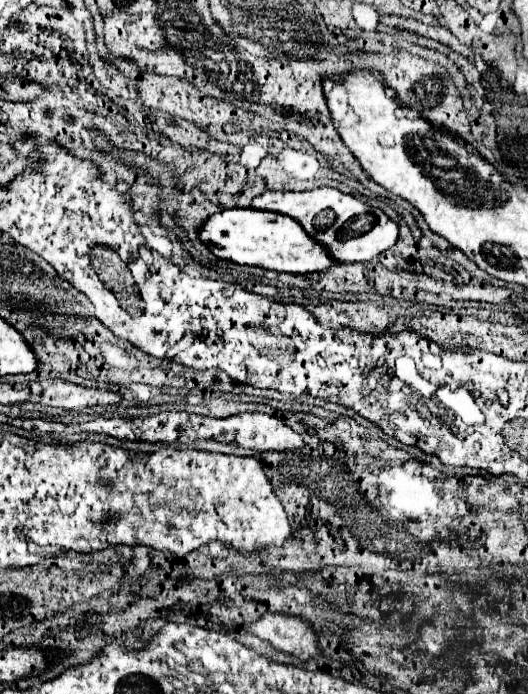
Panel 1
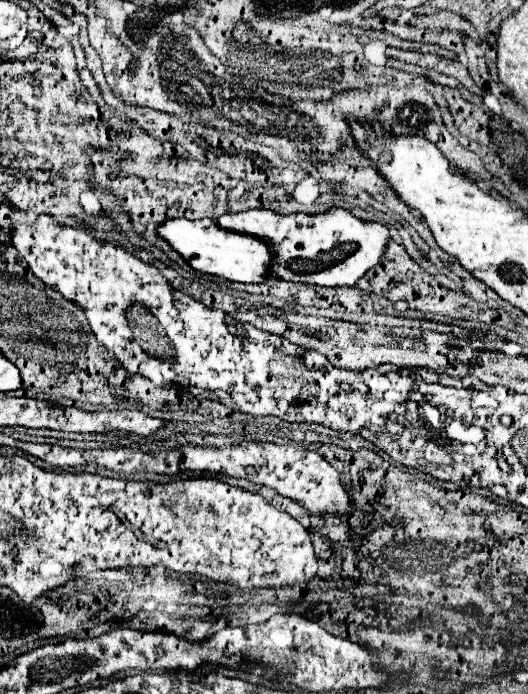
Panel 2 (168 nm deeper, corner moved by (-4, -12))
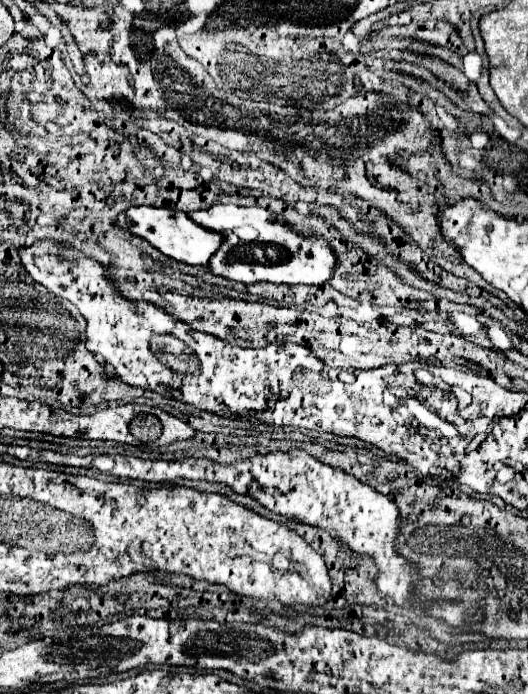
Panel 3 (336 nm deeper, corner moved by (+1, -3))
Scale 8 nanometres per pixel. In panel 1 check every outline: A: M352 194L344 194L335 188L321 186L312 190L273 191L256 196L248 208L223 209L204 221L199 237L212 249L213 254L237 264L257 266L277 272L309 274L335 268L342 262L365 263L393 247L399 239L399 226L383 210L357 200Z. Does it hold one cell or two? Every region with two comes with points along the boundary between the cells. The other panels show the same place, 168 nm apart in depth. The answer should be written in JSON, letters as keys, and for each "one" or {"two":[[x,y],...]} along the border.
{"A":{"two":[[250,207],[278,211],[289,215],[312,238],[319,242],[333,258],[340,262]]}}

